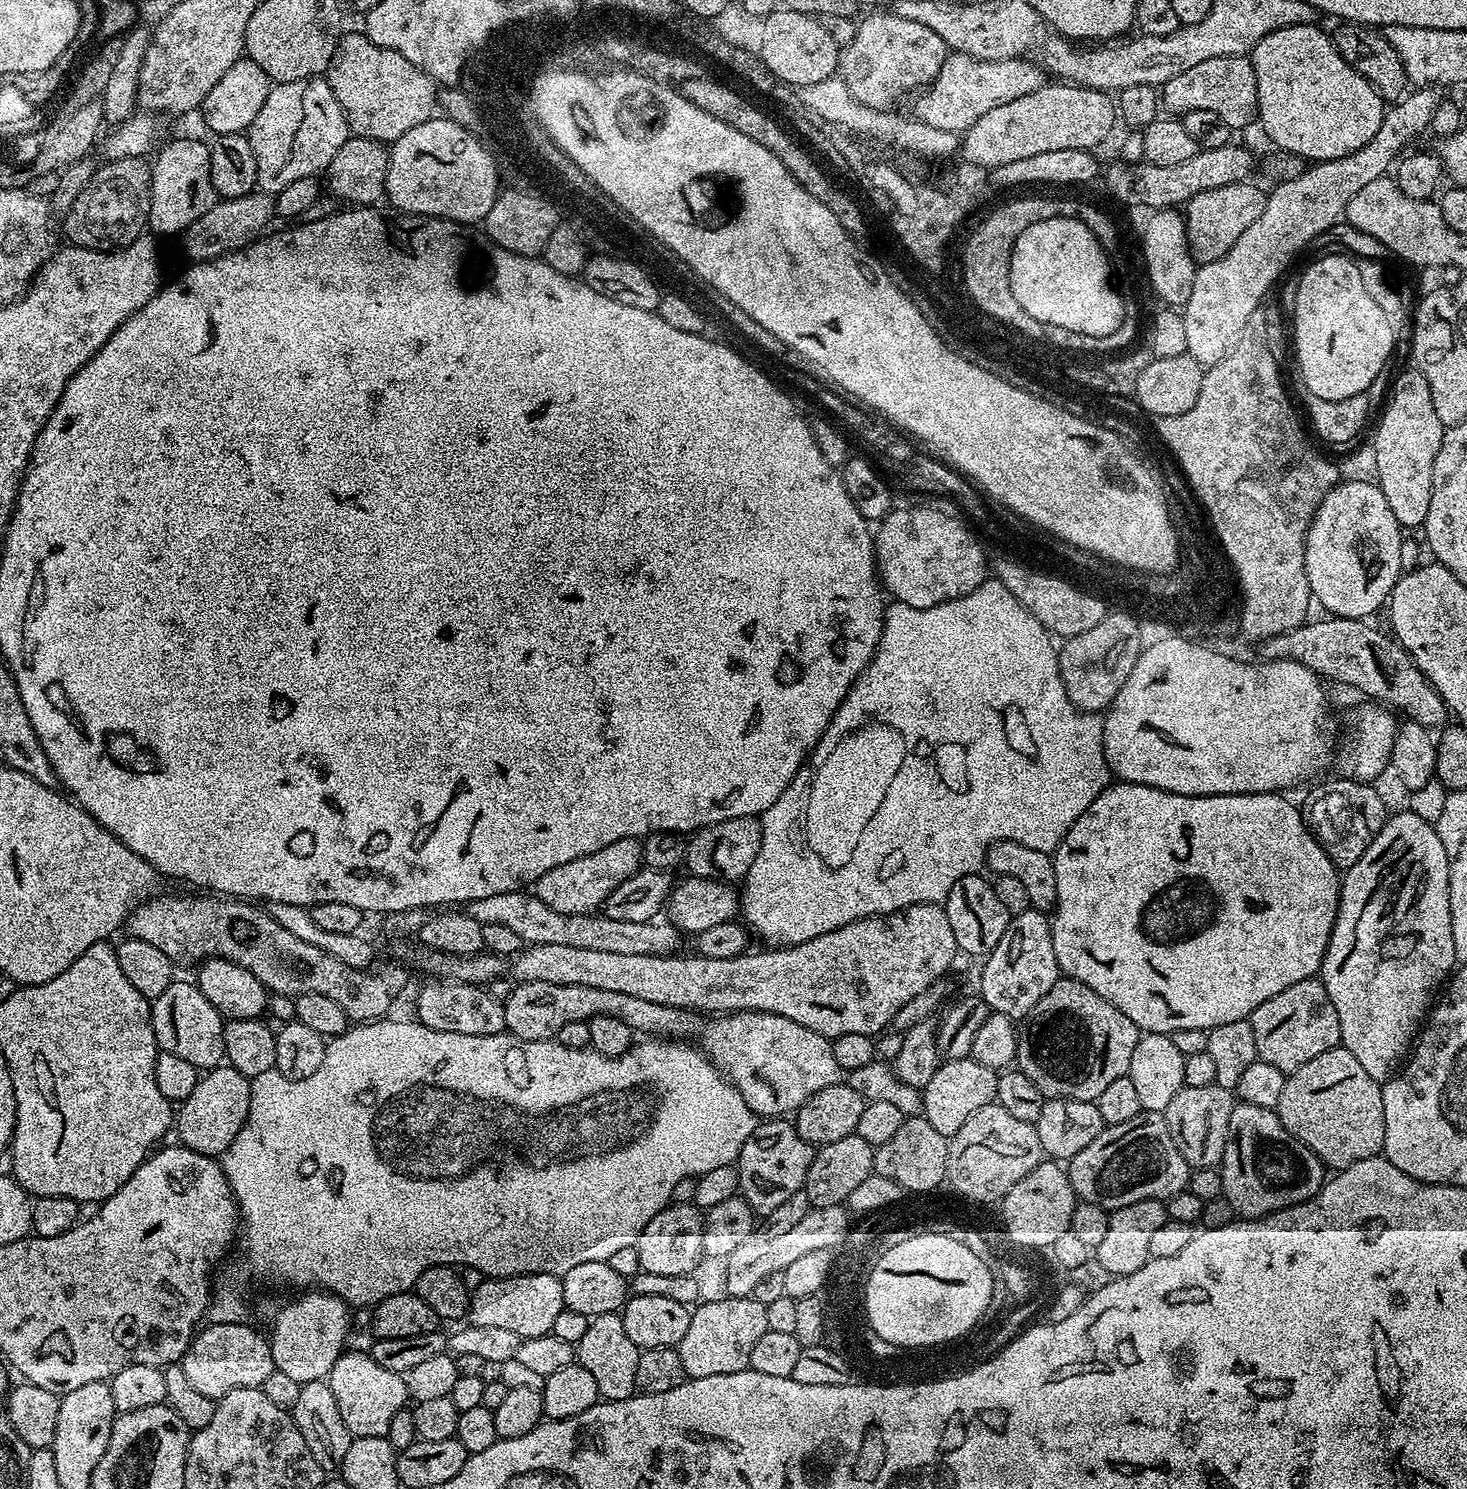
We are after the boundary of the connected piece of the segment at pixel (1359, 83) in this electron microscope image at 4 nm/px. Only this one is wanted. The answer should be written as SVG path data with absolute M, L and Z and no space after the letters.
M1303 24L1274 30L1274 34L1266 34L1266 38L1252 49L1250 59L1258 86L1258 124L1264 127L1265 134L1276 143L1279 151L1301 156L1306 162L1346 158L1346 154L1362 150L1362 146L1378 134L1386 102L1374 90L1372 83L1358 74L1346 58L1342 58L1335 39L1329 33L1327 36L1320 26Z

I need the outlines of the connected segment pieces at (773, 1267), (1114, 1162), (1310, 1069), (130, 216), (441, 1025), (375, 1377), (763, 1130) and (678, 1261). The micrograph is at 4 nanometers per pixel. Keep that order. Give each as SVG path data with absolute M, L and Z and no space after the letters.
M844 1204L809 1207L806 1218L802 1218L790 1230L782 1234L753 1234L726 1257L724 1268L724 1292L729 1296L751 1296L754 1286L775 1272L784 1272L797 1258L811 1254L814 1250L836 1250L849 1234L850 1213Z
M1144 1112L1130 1118L1130 1122L1109 1124L1074 1158L1067 1161L1068 1186L1074 1190L1077 1201L1093 1204L1105 1210L1130 1206L1130 1202L1143 1200L1163 1200L1165 1202L1174 1194L1185 1191L1188 1187L1190 1166L1182 1154L1178 1154L1178 1146L1170 1138L1166 1130L1166 1122L1159 1112Z
M1343 1046L1326 1050L1326 1054L1318 1054L1318 1058L1310 1058L1306 1066L1287 1073L1282 1086L1282 1098L1278 1098L1278 1106L1274 1109L1282 1126L1298 1142L1302 1142L1322 1163L1332 1170L1349 1168L1354 1162L1362 1162L1371 1156L1383 1153L1386 1138L1386 1118L1382 1106L1384 1093L1381 1081L1370 1078L1366 1070Z
M138 157L114 160L97 167L92 181L74 198L67 212L63 213L64 232L77 248L99 248L115 250L125 244L134 242L145 231L148 215L148 188L152 185L152 169Z
M432 978L416 996L415 1019L430 1030L442 1030L450 1034L474 1034L489 1036L506 1029L503 1003L491 996L479 984L460 984L451 978Z
M367 1351L341 1352L326 1379L330 1390L334 1390L334 1402L338 1402L338 1414L342 1414L342 1422L354 1438L387 1436L390 1418L394 1418L394 1414L405 1411L409 1403L403 1375L378 1366L378 1362L374 1362L374 1358Z
M768 1118L757 1123L750 1138L746 1138L738 1161L740 1192L745 1202L760 1214L767 1214L782 1206L790 1194L803 1189L814 1157L816 1148L800 1137L795 1123L784 1118Z
M669 1203L650 1222L644 1224L642 1234L636 1239L634 1247L638 1250L640 1271L650 1274L686 1274L693 1275L700 1260L705 1259L702 1246L702 1230L704 1217L701 1209L695 1204Z

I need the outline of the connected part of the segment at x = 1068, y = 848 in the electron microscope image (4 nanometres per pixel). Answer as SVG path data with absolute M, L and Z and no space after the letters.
M1109 783L1102 794L1090 802L1078 822L1070 826L1066 838L1054 853L1052 865L1058 878L1058 898L1050 923L1054 958L1058 958L1061 973L1067 979L1082 982L1090 986L1090 990L1102 994L1106 1002L1118 1006L1118 1010L1122 1010L1122 1014L1126 1014L1126 1018L1137 1024L1144 1034L1171 1034L1195 1028L1207 1030L1222 1026L1222 1022L1247 1020L1258 1006L1262 1006L1262 1002L1266 1002L1266 998L1282 994L1282 990L1286 990L1286 986L1294 986L1294 982L1313 979L1319 973L1320 963L1326 954L1340 898L1334 894L1333 869L1312 868L1312 864L1329 863L1326 850L1304 825L1299 807L1282 797L1271 792L1249 792L1239 796L1183 796L1145 784Z

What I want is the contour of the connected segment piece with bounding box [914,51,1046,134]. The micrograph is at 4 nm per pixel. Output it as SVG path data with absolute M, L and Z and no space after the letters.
M949 51L940 73L915 97L914 116L926 122L926 126L963 134L982 114L994 110L994 106L1006 106L1006 102L1014 102L1014 98L1022 98L1044 87L1045 83L1044 69L1027 58L979 60L966 52Z

